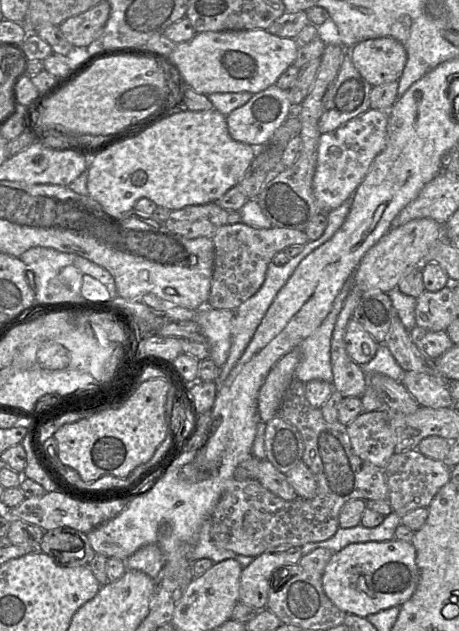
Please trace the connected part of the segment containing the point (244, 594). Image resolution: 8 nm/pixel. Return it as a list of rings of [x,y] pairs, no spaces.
[[[284,544],[257,556],[240,574],[239,602],[257,610],[267,608],[270,580],[273,572],[299,562],[301,546]]]

